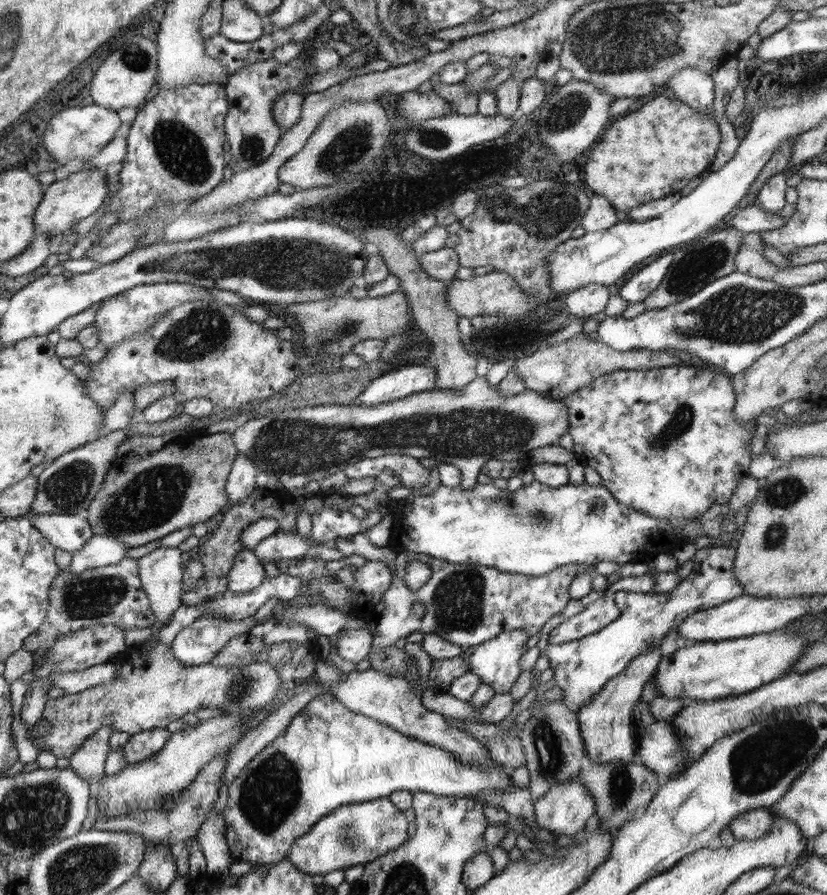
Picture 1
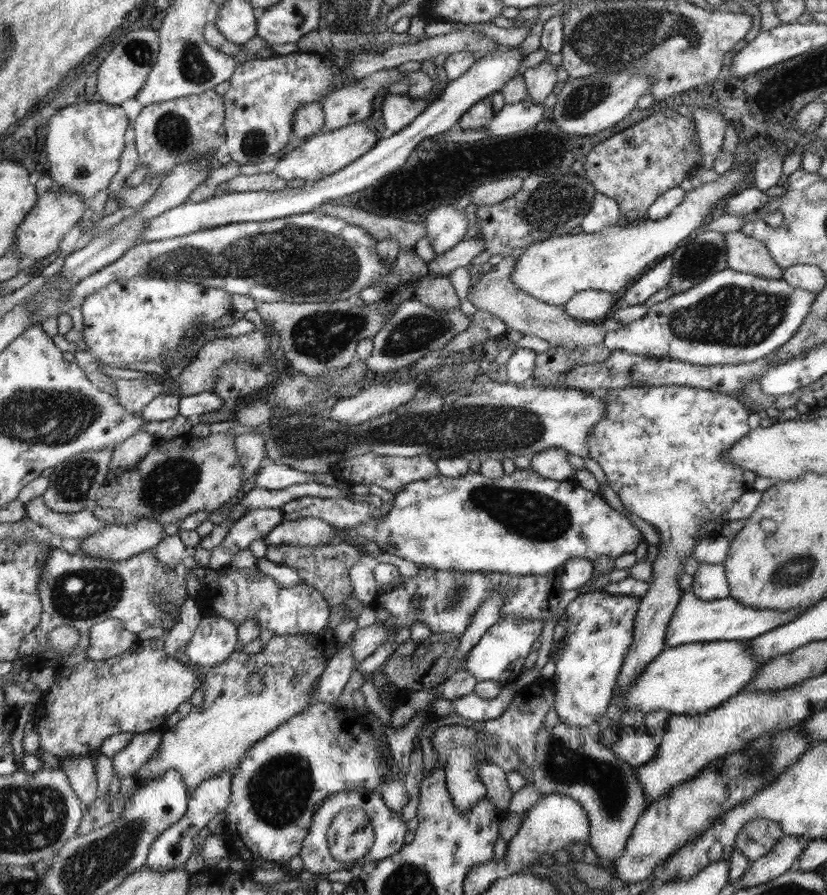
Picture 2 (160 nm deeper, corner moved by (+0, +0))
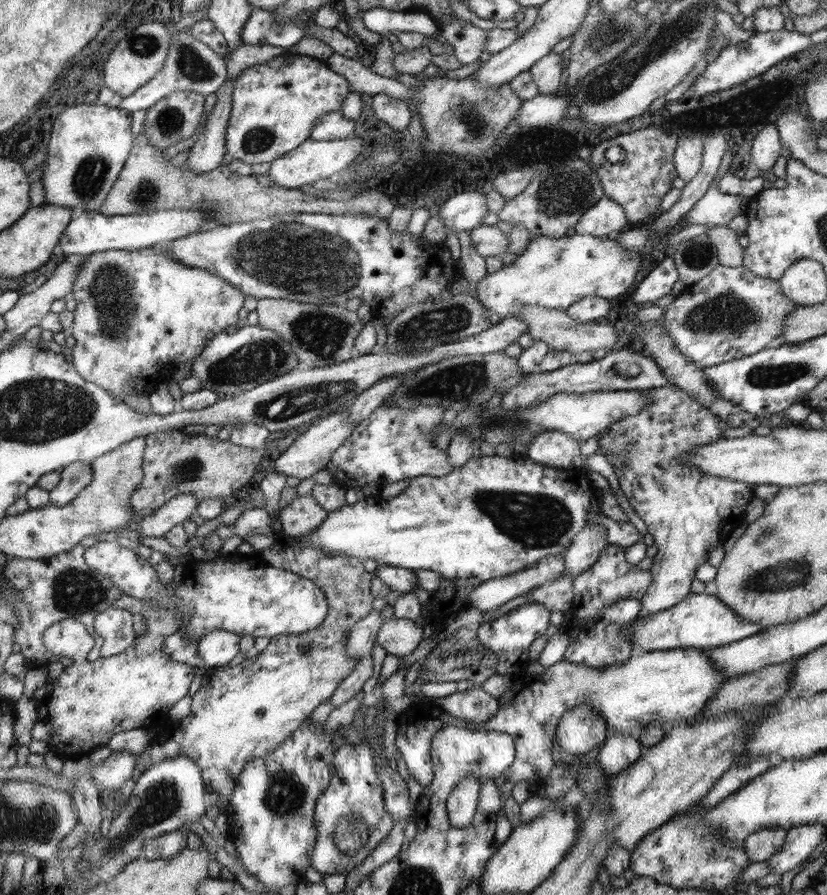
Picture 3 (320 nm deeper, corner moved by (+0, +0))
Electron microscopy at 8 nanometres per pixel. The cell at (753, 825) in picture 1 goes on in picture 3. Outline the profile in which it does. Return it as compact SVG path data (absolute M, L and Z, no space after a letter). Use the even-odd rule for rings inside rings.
M778 826L760 829L745 838L744 851L750 862L764 862L783 847L787 830Z

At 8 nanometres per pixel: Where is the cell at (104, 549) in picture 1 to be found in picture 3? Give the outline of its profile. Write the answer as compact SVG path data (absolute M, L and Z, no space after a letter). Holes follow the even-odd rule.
M184 493L162 505L155 513L138 519L136 534L160 538L165 536L177 524L183 524L194 512L197 512L199 500L195 494Z

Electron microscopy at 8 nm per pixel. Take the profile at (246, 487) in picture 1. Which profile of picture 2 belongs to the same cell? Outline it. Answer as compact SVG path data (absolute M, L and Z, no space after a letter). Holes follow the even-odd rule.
M249 432L234 437L234 447L242 459L244 481L260 469L260 462L267 454L262 433Z

